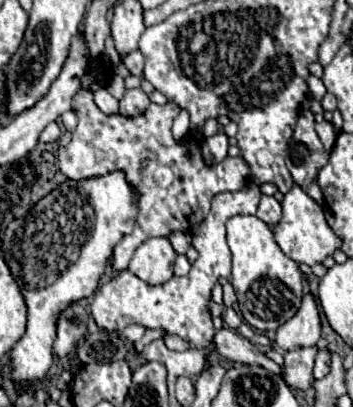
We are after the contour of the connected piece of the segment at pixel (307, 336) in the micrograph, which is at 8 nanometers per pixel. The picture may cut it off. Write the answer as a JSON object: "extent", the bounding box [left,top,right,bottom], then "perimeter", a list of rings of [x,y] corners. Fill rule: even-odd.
{"extent":[275,293,321,351],"perimeter":[[[305,293],[299,311],[277,329],[275,343],[285,351],[291,351],[297,347],[317,345],[319,337],[321,337],[319,307],[313,293]]]}

